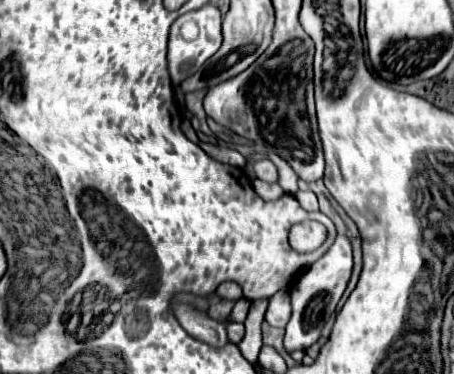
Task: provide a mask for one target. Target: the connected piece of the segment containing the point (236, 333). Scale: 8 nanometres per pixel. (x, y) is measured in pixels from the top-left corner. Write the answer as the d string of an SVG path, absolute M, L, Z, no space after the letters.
M231 322L226 325L226 329L228 329L228 339L232 341L232 343L240 343L242 341L242 337L245 335L245 327L243 323Z

